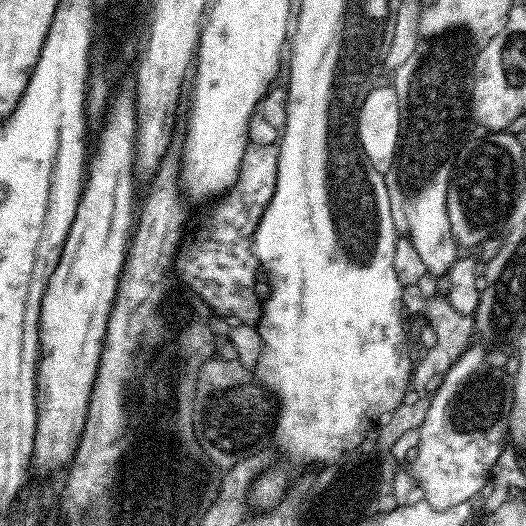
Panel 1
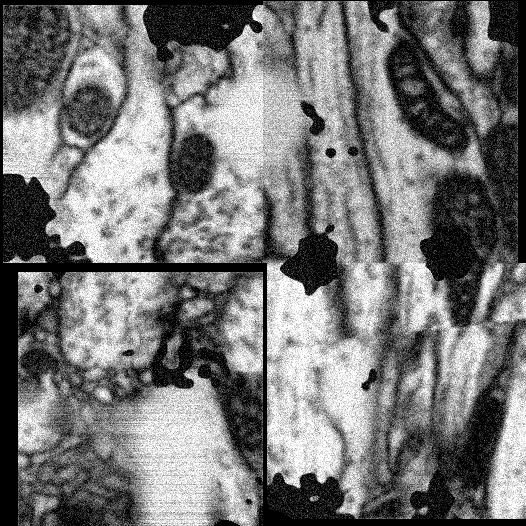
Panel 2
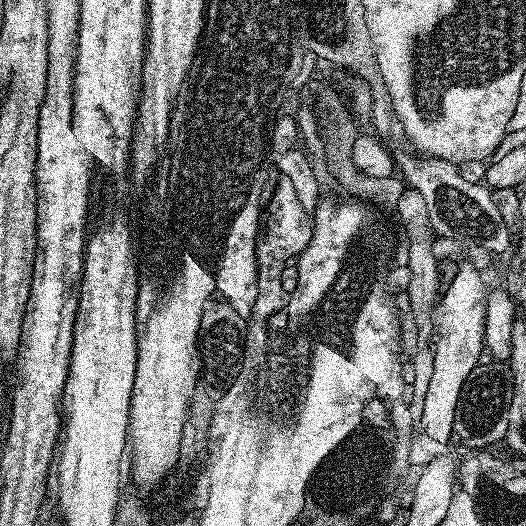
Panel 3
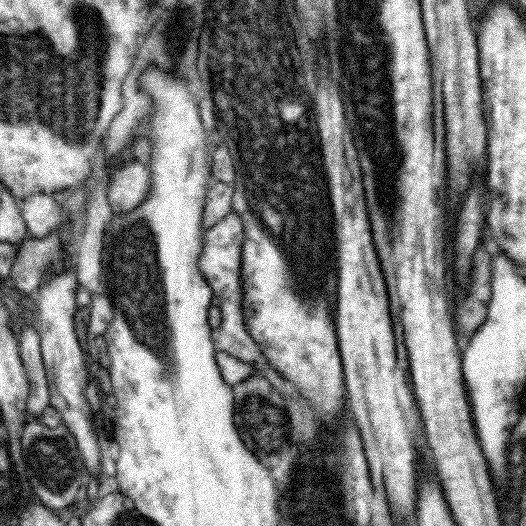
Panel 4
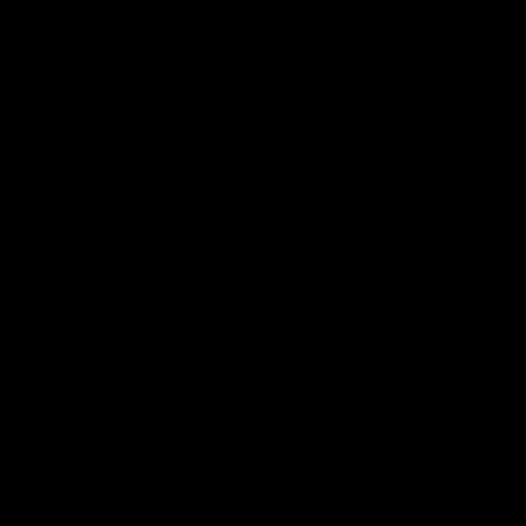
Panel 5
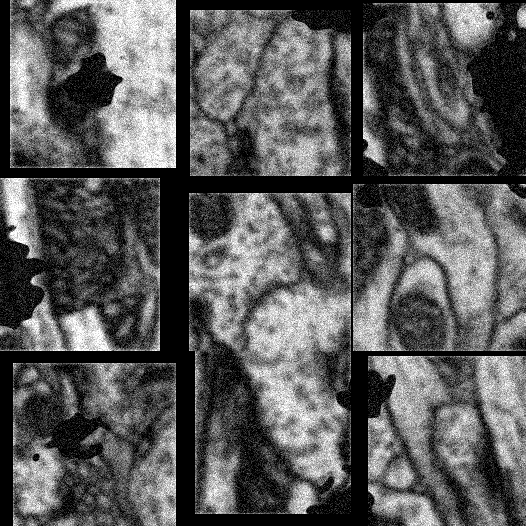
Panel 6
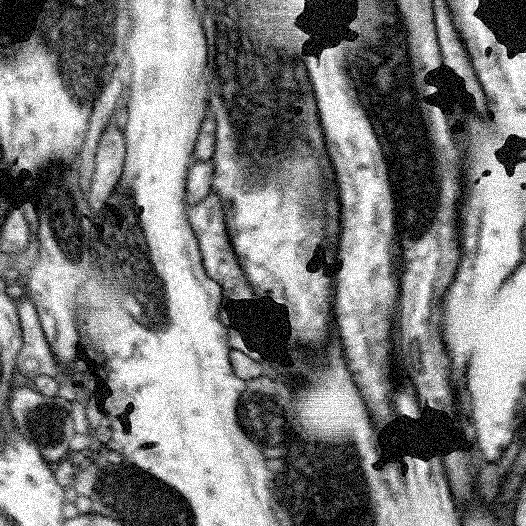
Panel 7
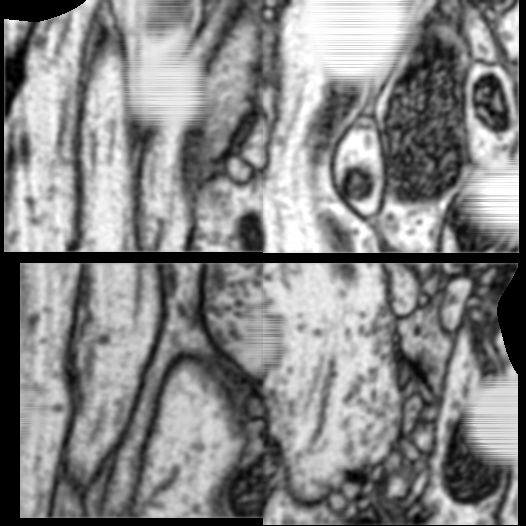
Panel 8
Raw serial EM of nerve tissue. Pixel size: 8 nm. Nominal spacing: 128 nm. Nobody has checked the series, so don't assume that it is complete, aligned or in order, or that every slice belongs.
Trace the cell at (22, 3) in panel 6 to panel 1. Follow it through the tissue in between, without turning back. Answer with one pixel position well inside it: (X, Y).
(246, 342)

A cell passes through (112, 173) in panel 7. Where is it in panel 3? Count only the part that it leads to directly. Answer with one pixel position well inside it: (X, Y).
(369, 155)

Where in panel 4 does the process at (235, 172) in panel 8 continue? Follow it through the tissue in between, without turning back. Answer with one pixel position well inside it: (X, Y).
(219, 201)

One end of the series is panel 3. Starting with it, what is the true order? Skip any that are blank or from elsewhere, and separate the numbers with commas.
3, 4, 7, 1, 8, 2, 6

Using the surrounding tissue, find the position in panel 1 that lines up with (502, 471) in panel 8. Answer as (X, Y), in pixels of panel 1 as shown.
(502, 410)

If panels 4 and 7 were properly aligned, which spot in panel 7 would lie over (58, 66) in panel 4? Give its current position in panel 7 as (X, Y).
(72, 26)

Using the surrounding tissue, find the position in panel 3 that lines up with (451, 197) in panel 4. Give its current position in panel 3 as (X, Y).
(27, 184)

